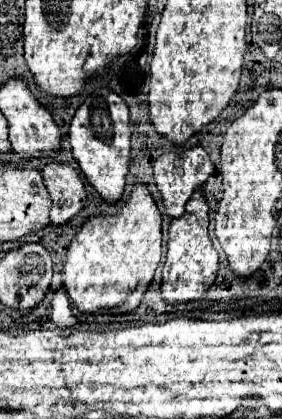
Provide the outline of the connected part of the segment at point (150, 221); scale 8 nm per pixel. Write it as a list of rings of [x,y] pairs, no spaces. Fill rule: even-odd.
[[[135,184],[135,190],[127,200],[127,204],[123,206],[121,214],[95,216],[81,226],[81,230],[77,232],[67,250],[67,262],[63,266],[63,288],[81,314],[97,314],[103,308],[117,308],[117,306],[121,306],[123,314],[135,312],[135,308],[141,304],[145,290],[153,280],[159,260],[161,260],[161,214],[147,186]]]

